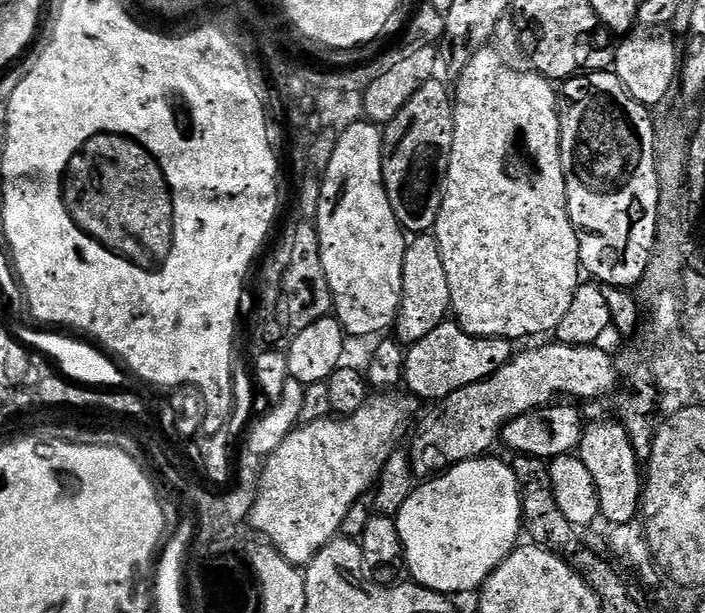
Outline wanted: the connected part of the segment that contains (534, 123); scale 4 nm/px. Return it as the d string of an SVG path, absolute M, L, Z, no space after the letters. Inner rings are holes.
M485 46L470 58L470 62L460 72L454 84L453 150L447 159L447 168L442 173L442 206L438 210L438 218L434 235L438 242L438 250L442 254L442 266L446 270L446 282L450 286L452 299L451 311L455 323L472 336L495 336L497 340L519 342L527 336L540 336L543 332L555 333L558 322L570 310L570 302L574 302L574 294L582 283L582 269L579 258L579 242L568 213L567 179L564 177L562 154L560 153L560 126L557 112L557 89L553 81L546 79L535 70L519 72L516 68L504 64L504 60L492 49ZM548 228L548 248L540 248L540 235Z

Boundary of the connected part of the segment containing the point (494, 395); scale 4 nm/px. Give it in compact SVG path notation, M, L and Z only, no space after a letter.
M551 343L529 352L517 351L509 364L487 380L466 386L464 391L439 401L438 406L433 407L436 409L421 422L416 437L415 432L411 437L413 469L425 464L429 470L443 470L464 460L474 460L481 455L484 440L488 444L498 440L504 425L515 416L543 408L557 398L577 396L580 400L596 400L615 390L618 364L600 346Z

